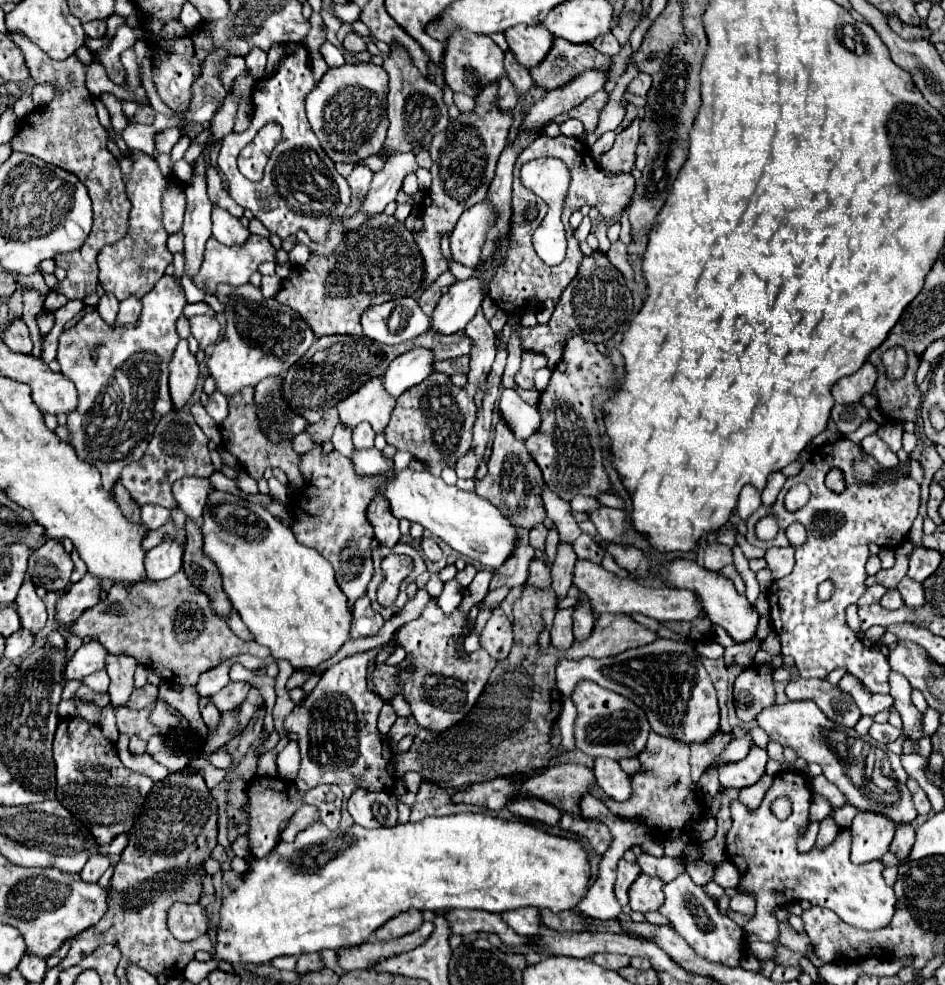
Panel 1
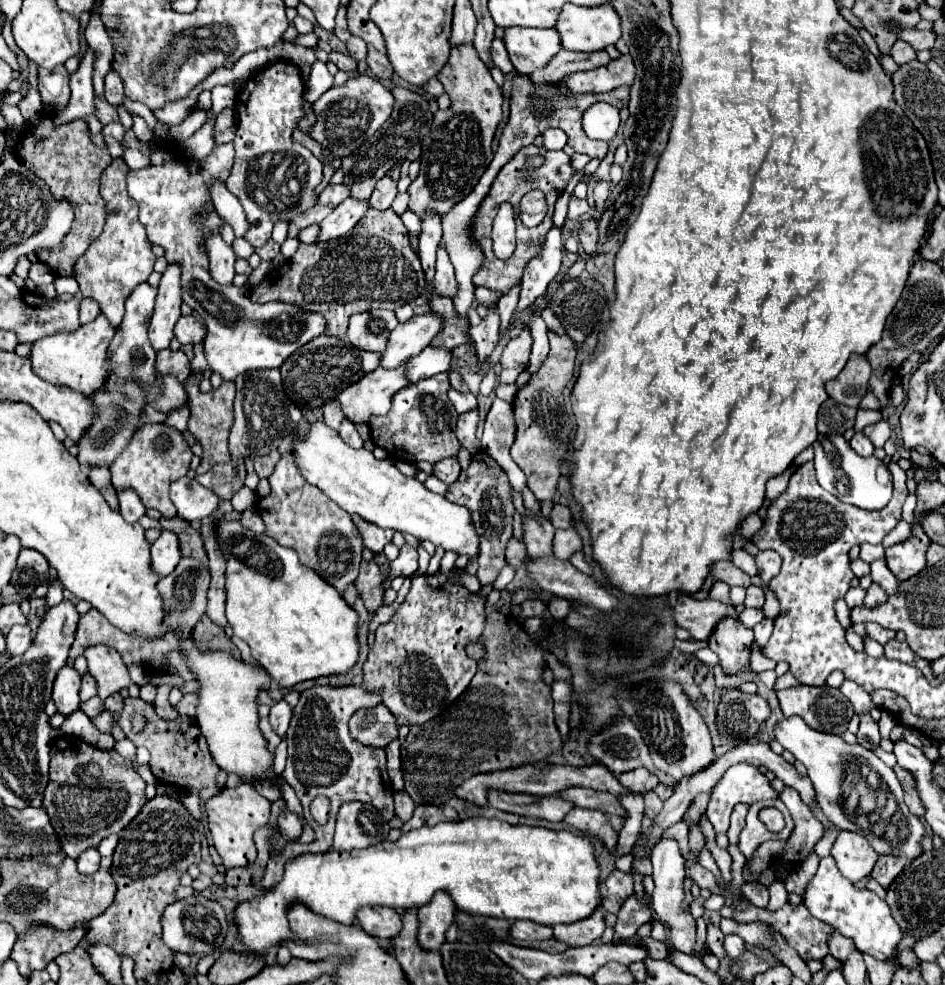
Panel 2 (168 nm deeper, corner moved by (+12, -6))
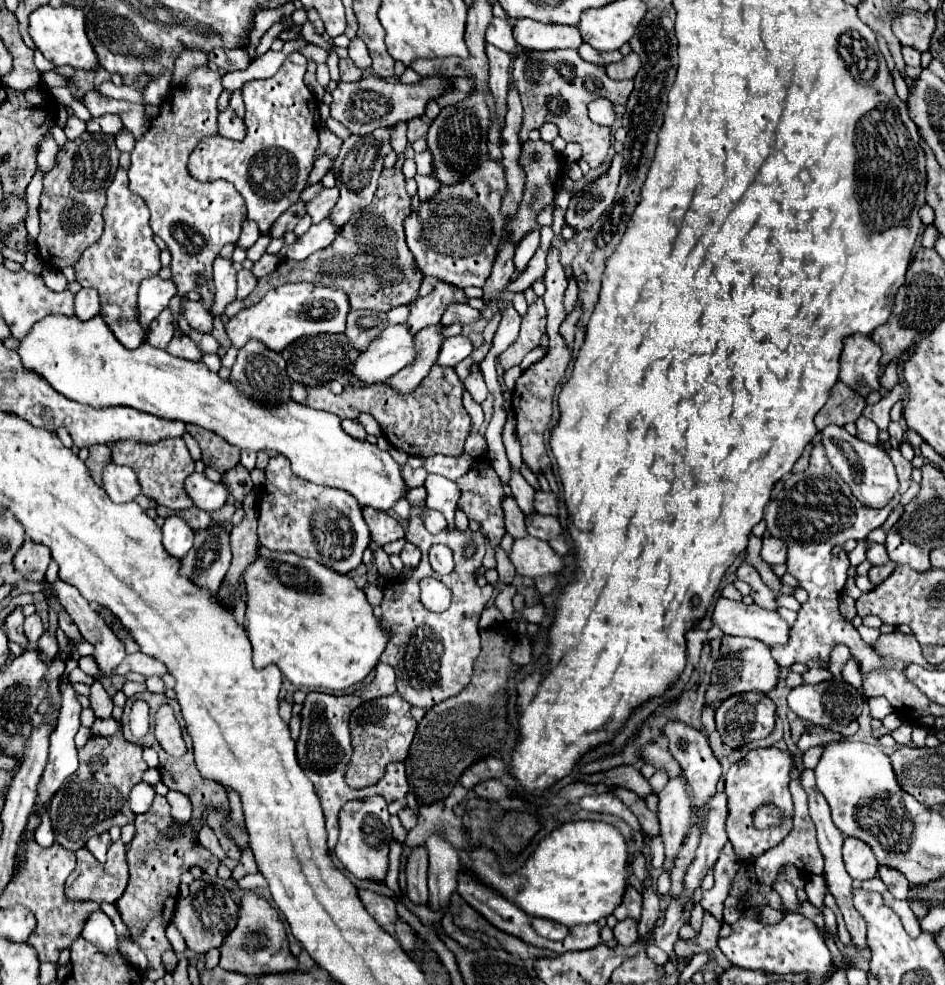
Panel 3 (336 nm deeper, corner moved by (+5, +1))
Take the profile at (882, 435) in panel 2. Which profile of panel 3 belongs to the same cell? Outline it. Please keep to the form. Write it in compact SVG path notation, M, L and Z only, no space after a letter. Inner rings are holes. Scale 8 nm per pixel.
M895 385L895 387L893 387L887 395L883 395L875 405L867 405L865 411L863 411L863 415L865 415L867 419L871 419L881 431L885 431L887 425L889 425L889 411L891 411L891 407L893 407L897 401L903 399L903 395L905 395L903 385Z

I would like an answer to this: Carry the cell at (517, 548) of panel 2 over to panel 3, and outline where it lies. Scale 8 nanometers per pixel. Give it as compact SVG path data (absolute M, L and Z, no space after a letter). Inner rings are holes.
M505 495L503 497L503 513L505 513L505 527L507 531L517 539L517 537L525 537L525 515L519 509L519 505L515 505L515 497L513 495Z

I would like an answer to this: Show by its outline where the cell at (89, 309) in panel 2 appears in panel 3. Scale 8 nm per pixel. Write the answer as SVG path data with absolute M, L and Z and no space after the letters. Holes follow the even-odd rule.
M81 289L75 295L75 317L81 321L87 321L91 317L99 315L99 297L95 289Z

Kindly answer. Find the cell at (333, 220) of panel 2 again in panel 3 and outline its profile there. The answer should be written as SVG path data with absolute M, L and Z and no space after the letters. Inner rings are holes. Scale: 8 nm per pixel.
M321 221L319 225L311 225L309 231L301 237L297 237L297 241L293 245L283 245L281 251L277 253L279 259L295 259L295 261L303 261L307 259L311 253L325 249L327 245L331 245L331 241L335 239L337 229L333 227L331 221Z

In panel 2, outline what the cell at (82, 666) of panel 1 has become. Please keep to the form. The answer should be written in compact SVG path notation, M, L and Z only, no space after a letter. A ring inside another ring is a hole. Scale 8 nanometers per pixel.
M62 666L58 670L58 674L56 674L52 700L56 702L58 712L62 712L64 716L68 716L74 710L78 710L78 704L80 704L80 698L78 698L80 678L82 676L74 666Z

